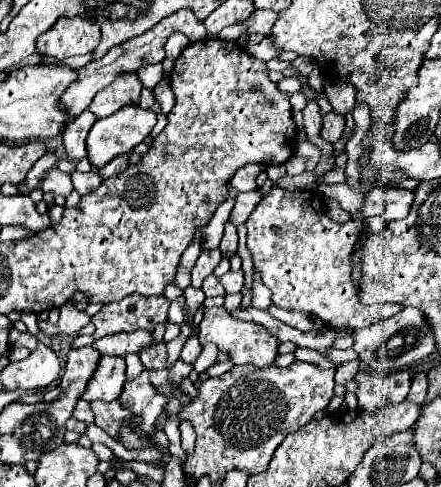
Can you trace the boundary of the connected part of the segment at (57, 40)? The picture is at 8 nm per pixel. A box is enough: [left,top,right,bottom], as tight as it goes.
[38,18,100,60]

